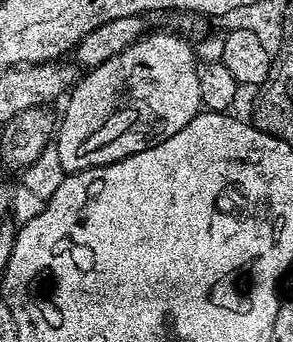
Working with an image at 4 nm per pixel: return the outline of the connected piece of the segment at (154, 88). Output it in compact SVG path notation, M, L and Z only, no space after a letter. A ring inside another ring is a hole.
M157 31L154 35L142 34L141 38L134 39L129 46L103 61L103 65L88 68L80 76L81 100L73 111L74 117L81 119L81 139L58 138L55 143L63 169L72 173L102 167L154 147L156 143L179 133L179 129L183 129L183 125L187 125L187 121L194 119L202 110L198 66L199 60L192 42L188 43L183 36L172 35L169 31Z

